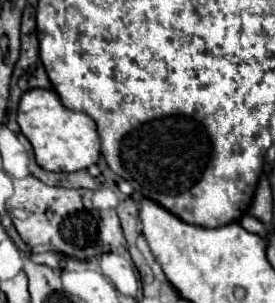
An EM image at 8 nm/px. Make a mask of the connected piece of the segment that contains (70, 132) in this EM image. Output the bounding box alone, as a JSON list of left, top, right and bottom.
[18,88,100,172]

